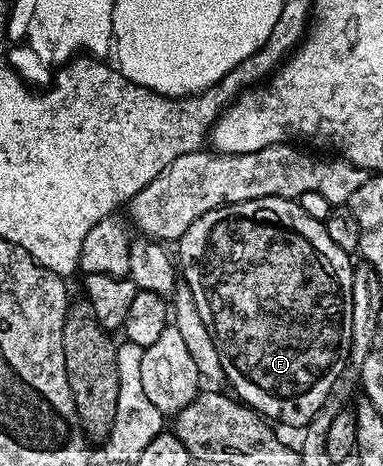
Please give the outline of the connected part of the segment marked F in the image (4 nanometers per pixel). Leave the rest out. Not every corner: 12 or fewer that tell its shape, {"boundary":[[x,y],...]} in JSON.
{"boundary":[[297,199],[176,242],[225,383],[297,430],[352,342],[351,257]]}

